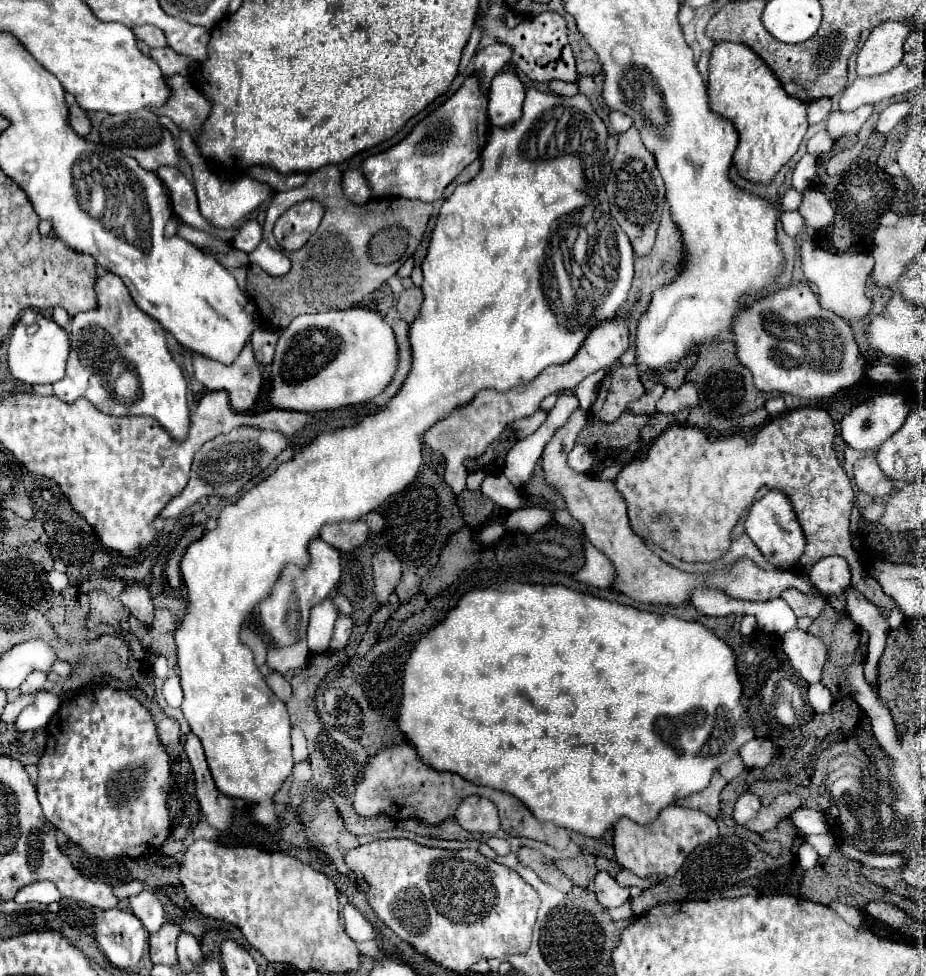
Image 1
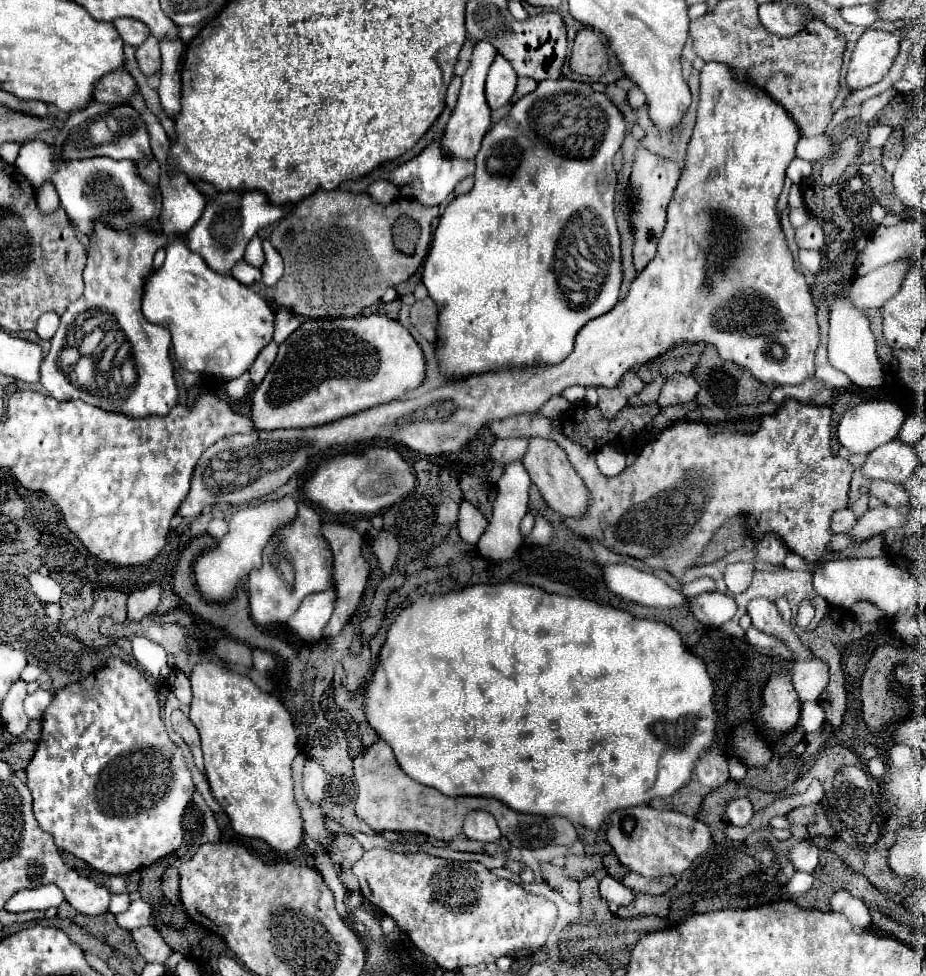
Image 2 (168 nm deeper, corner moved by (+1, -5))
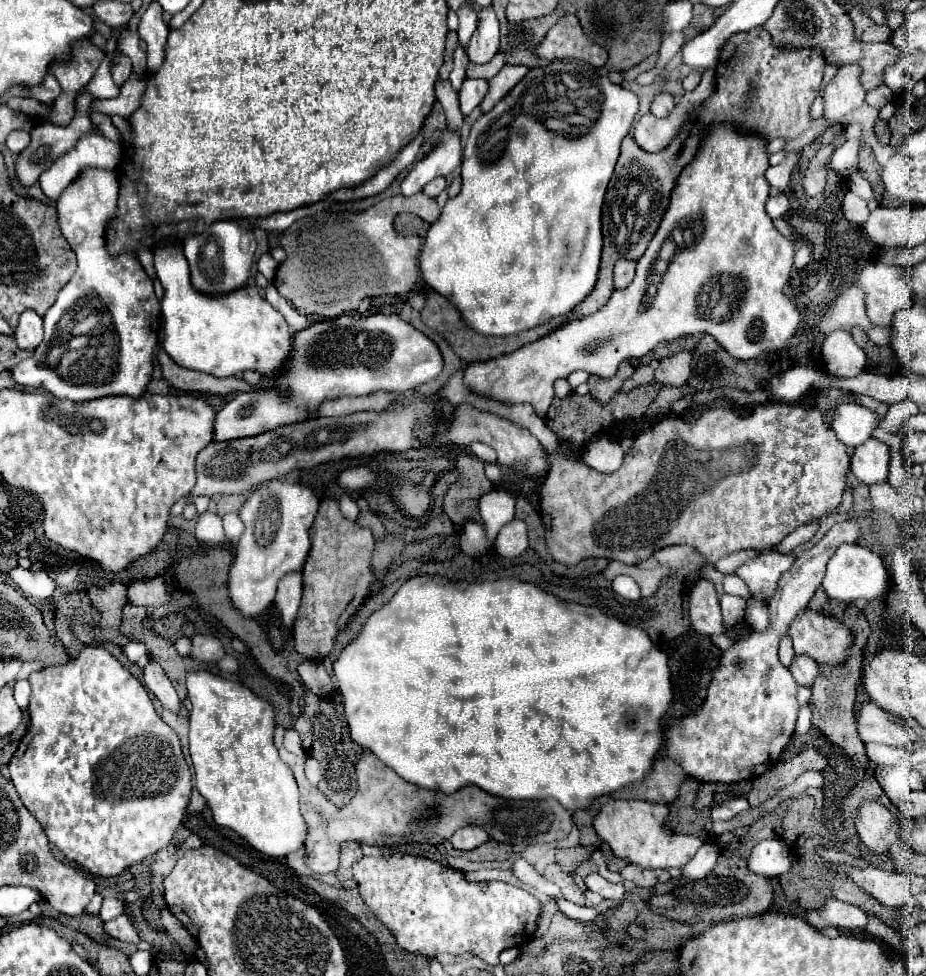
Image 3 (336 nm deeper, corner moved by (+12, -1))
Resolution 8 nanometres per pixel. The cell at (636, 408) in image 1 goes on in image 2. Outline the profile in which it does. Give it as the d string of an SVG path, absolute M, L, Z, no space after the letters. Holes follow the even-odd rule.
M657 376L651 384L645 384L645 388L643 388L637 396L629 398L629 404L633 404L633 406L647 406L647 404L655 404L655 400L659 398L661 386L663 386L663 378L661 378L661 376Z

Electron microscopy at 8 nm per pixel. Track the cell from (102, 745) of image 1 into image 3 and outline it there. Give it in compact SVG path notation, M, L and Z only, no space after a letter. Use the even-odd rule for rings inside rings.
M84 646L74 660L60 664L60 666L46 666L42 670L36 670L30 674L28 680L32 684L32 696L30 696L30 708L28 708L30 724L28 724L28 730L26 730L24 738L20 740L18 750L16 750L14 758L10 760L8 768L10 768L12 784L16 786L24 806L40 822L48 840L58 850L62 850L68 860L80 864L82 868L86 868L88 872L98 874L98 876L118 876L122 870L134 866L134 864L140 864L142 860L156 854L160 848L168 846L174 832L180 828L184 812L190 804L192 776L190 776L190 768L182 756L182 748L180 748L180 740L178 740L176 732L156 714L146 688L108 650L98 648L98 646Z

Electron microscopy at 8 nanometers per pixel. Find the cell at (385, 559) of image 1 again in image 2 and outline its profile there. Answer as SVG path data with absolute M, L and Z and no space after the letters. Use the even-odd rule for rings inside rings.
M385 530L377 532L375 542L373 542L373 552L375 552L377 560L379 560L379 566L381 566L383 574L391 576L395 560L399 556L399 544L397 544L395 536L389 534L389 532L385 532Z

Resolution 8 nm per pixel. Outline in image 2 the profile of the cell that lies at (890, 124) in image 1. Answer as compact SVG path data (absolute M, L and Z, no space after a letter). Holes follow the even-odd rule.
M877 124L877 126L871 128L869 138L867 138L867 144L873 146L873 148L875 146L883 146L887 142L887 138L891 136L891 132L893 132L893 128L889 124Z

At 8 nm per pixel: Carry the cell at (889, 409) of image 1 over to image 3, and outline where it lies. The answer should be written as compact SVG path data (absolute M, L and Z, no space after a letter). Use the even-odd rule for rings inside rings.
M840 404L834 412L832 428L842 444L856 448L870 438L872 430L876 428L876 416L860 404Z

